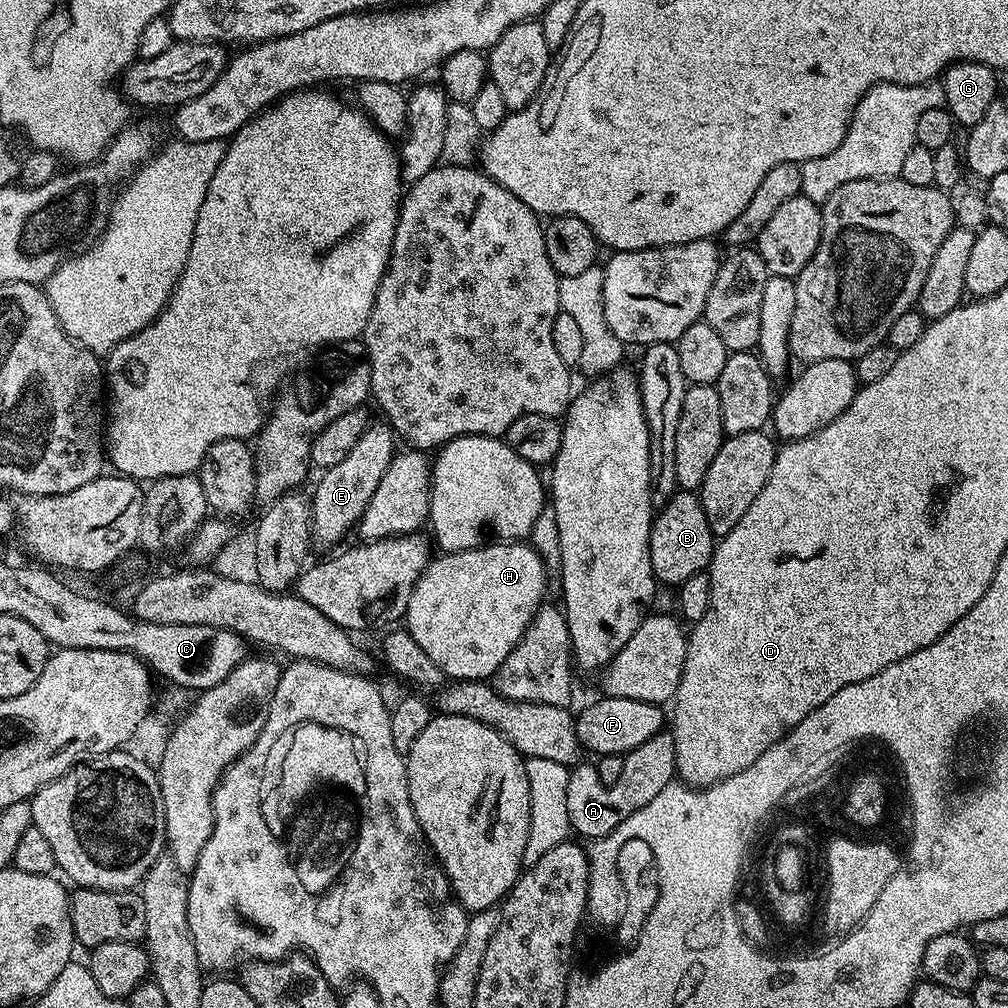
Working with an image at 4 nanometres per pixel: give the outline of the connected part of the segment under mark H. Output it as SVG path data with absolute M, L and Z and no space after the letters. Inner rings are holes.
M489 542L465 552L440 554L429 563L418 578L414 594L410 594L406 613L406 630L430 654L453 681L487 681L506 662L514 646L526 634L528 623L534 619L540 605L545 603L544 591L548 576L544 559L528 542Z

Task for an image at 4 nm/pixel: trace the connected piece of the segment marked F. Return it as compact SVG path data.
M617 696L600 698L597 704L582 709L575 717L580 747L596 752L597 757L606 754L624 756L662 731L666 724L666 712L664 711L661 705L638 702L634 698L618 698Z

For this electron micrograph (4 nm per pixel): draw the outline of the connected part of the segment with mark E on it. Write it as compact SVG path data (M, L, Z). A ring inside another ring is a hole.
M369 423L368 429L354 442L348 456L338 462L338 466L323 469L316 489L310 492L312 507L311 539L324 548L332 548L348 531L359 525L366 506L370 506L370 498L374 498L374 490L378 490L378 482L386 475L386 466L390 466L392 457L398 451L394 433L387 423Z

